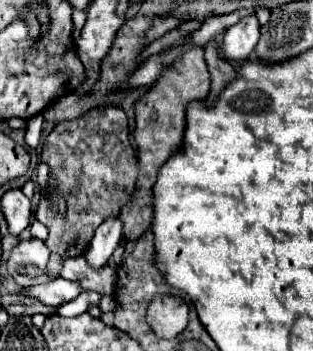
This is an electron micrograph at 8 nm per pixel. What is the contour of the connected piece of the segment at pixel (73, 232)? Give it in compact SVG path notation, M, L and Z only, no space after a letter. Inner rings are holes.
M117 105L93 107L83 117L59 123L45 139L41 161L51 167L57 185L51 179L51 203L41 199L35 217L49 229L45 241L51 251L49 275L57 277L63 261L83 255L95 229L105 219L117 217L121 207L133 197L139 167L129 141L125 111Z

